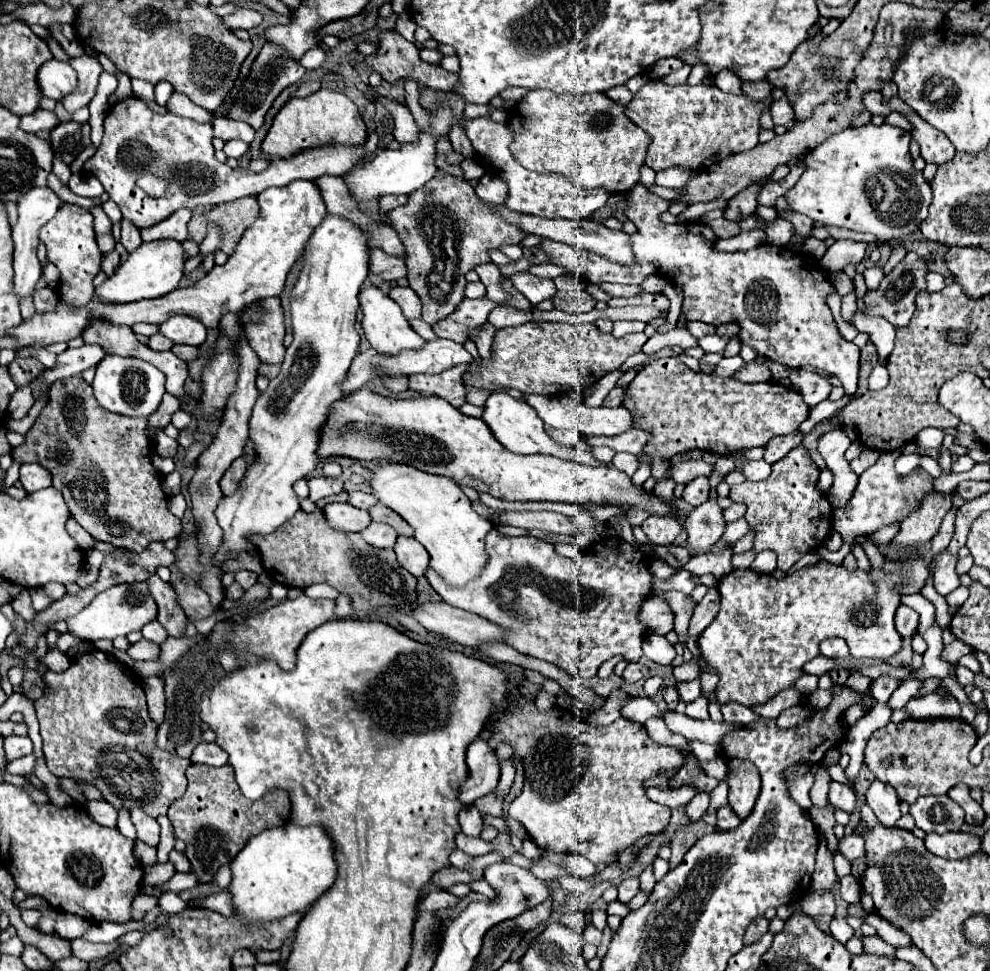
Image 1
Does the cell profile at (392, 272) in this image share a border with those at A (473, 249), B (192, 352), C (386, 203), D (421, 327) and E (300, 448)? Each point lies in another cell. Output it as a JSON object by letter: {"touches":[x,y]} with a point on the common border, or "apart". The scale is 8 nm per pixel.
{"A":{"touches":[406,266]},"B":"apart","C":"apart","D":"apart","E":{"touches":[368,259]}}

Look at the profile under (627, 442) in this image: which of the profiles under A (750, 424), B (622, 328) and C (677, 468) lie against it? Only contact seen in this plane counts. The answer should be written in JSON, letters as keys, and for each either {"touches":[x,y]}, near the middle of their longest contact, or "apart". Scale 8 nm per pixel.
{"A":{"touches":[645,430]},"B":"apart","C":"apart"}

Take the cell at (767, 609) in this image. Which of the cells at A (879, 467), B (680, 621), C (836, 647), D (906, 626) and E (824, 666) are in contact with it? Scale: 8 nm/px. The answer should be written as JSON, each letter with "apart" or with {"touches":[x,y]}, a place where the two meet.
{"A":{"touches":[832,563]},"B":{"touches":[698,648]},"C":{"touches":[833,637]},"D":{"touches":[894,623]},"E":{"touches":[807,662]}}

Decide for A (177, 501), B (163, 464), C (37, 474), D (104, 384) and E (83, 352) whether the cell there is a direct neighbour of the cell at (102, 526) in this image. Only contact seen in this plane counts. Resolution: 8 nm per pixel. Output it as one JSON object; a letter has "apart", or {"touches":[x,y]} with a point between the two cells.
{"A":{"touches":[170,511]},"B":{"touches":[153,464]},"C":{"touches":[41,466]},"D":{"touches":[110,410]},"E":{"touches":[63,378]}}

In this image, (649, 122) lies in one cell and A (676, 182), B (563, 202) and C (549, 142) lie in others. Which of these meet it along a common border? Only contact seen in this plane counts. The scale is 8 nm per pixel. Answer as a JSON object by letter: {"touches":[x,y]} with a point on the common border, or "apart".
{"A":{"touches":[677,167]},"B":"apart","C":{"touches":[642,129]}}

